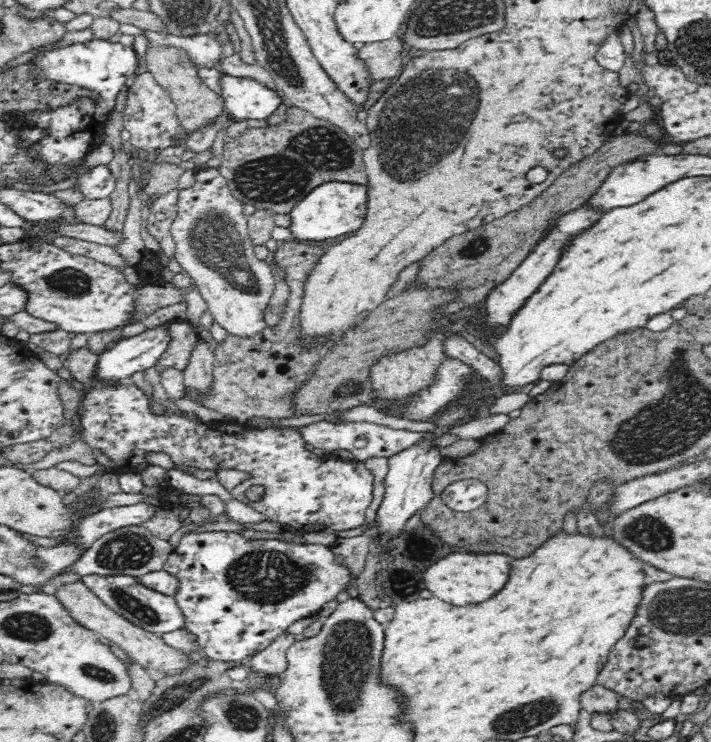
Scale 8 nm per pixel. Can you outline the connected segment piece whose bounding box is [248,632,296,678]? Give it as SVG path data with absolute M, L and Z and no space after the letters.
M292 633L279 635L274 642L261 651L257 651L249 659L250 670L258 671L265 678L282 676L287 668L287 650L295 643L296 636Z

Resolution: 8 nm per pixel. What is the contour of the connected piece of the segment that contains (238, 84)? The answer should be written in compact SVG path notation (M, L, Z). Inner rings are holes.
M222 78L224 111L228 120L266 120L284 103L268 86L252 78Z

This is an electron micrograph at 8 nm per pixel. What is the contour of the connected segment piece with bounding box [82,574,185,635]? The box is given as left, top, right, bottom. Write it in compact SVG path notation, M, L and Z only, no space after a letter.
M92 574L82 578L82 582L90 588L90 591L94 591L98 599L106 603L114 612L146 631L162 635L185 628L185 617L181 607L178 606L177 600L172 596L146 587L141 578L133 575L100 576Z

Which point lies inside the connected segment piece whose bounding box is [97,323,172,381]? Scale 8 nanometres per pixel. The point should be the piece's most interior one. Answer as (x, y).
(133, 354)

